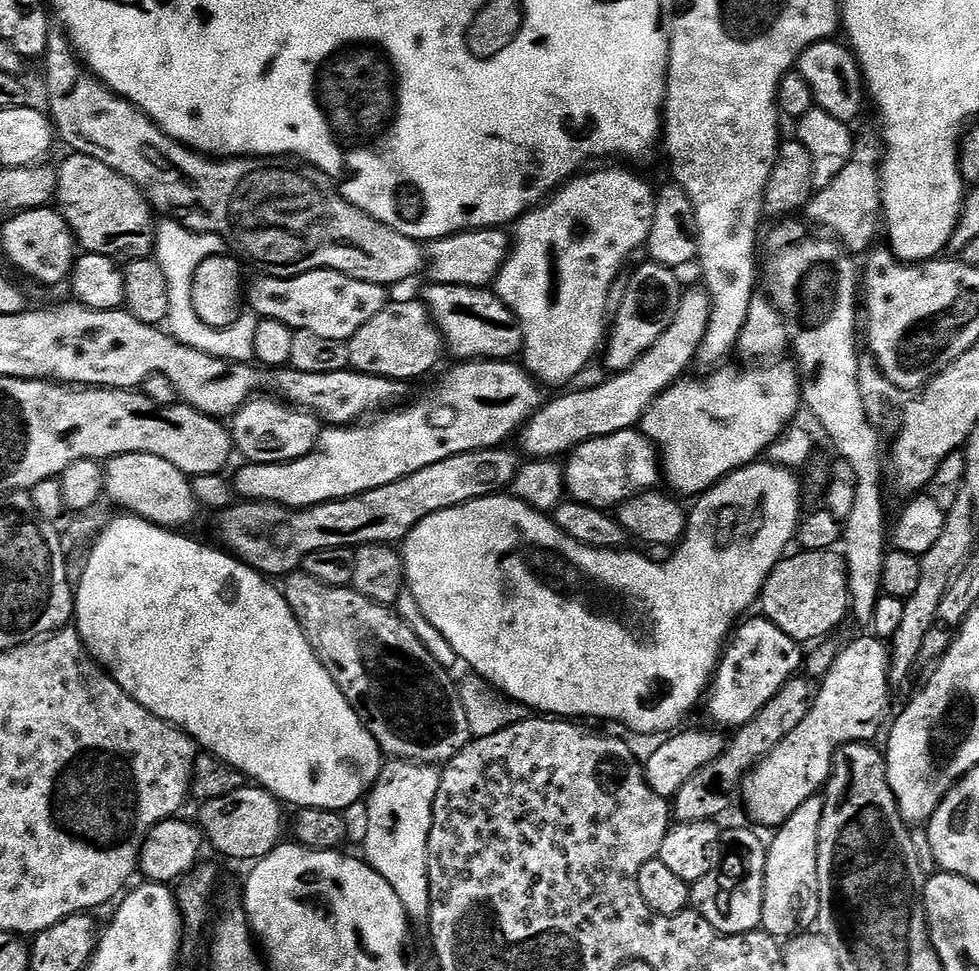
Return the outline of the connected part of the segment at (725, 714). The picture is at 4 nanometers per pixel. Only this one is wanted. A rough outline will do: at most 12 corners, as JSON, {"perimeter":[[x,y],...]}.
{"perimeter":[[774,622],[735,625],[708,708],[728,730],[750,722],[802,668]]}

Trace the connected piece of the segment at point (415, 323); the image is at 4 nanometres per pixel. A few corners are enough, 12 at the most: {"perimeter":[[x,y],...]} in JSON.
{"perimeter":[[393,299],[347,341],[351,371],[413,382],[439,362],[419,299]]}

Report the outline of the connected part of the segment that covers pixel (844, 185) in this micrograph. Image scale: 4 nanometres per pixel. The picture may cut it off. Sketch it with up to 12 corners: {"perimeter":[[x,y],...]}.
{"perimeter":[[864,132],[806,215],[849,253],[882,228],[882,140]]}

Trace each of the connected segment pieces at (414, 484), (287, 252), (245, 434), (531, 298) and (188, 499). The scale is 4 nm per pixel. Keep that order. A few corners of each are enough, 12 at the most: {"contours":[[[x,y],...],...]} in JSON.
{"contours":[[[507,447],[312,508],[233,502],[219,547],[265,578],[318,550],[396,546],[511,489]],[[49,31],[54,131],[265,276],[385,286],[417,241],[318,168],[209,158]],[[268,394],[230,417],[232,447],[250,464],[314,450],[311,412]],[[577,174],[514,225],[496,297],[564,384],[606,336],[657,193]],[[154,454],[104,464],[107,499],[169,530],[196,520],[192,480]]]}

